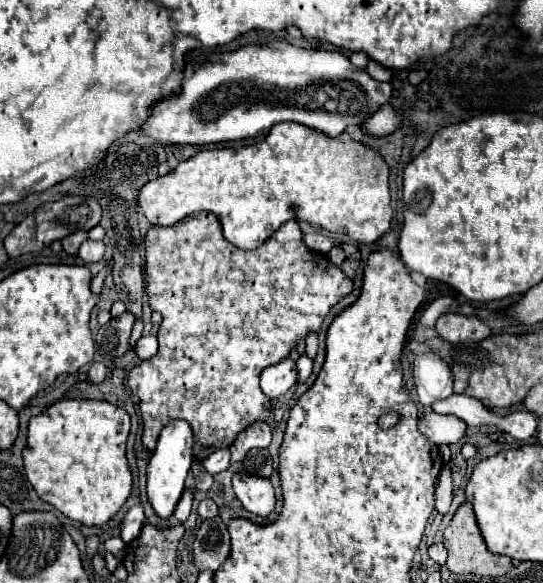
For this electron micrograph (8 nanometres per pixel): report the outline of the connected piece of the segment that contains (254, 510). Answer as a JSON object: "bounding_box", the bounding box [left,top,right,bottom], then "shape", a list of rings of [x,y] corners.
{"bounding_box":[233,472,275,518],"shape":[[[245,472],[233,476],[233,490],[243,508],[255,516],[267,518],[275,510],[273,486],[267,478],[247,476]]]}

